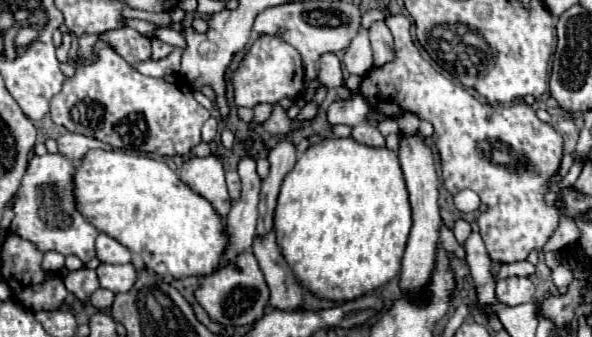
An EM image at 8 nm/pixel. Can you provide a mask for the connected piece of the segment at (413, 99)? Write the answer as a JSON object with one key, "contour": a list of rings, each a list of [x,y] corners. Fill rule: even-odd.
{"contour":[[[387,16],[385,18],[387,28],[391,30],[395,38],[395,58],[387,64],[373,66],[361,80],[359,94],[381,114],[389,118],[397,118],[405,112],[415,114],[421,120],[427,120],[433,124],[433,140],[439,150],[441,158],[441,172],[443,172],[443,184],[449,192],[459,192],[463,188],[469,188],[479,194],[481,202],[489,206],[485,214],[477,218],[481,238],[485,242],[485,248],[493,262],[519,262],[525,260],[529,250],[541,250],[551,234],[555,232],[559,224],[559,206],[547,206],[545,204],[545,192],[549,190],[549,176],[555,174],[555,170],[561,164],[563,158],[563,138],[555,132],[553,126],[541,122],[535,114],[535,110],[527,104],[513,104],[513,106],[491,106],[477,100],[473,94],[469,94],[465,88],[453,84],[443,74],[439,74],[427,60],[421,58],[419,50],[415,48],[411,34],[409,34],[409,20],[405,16]]]}

